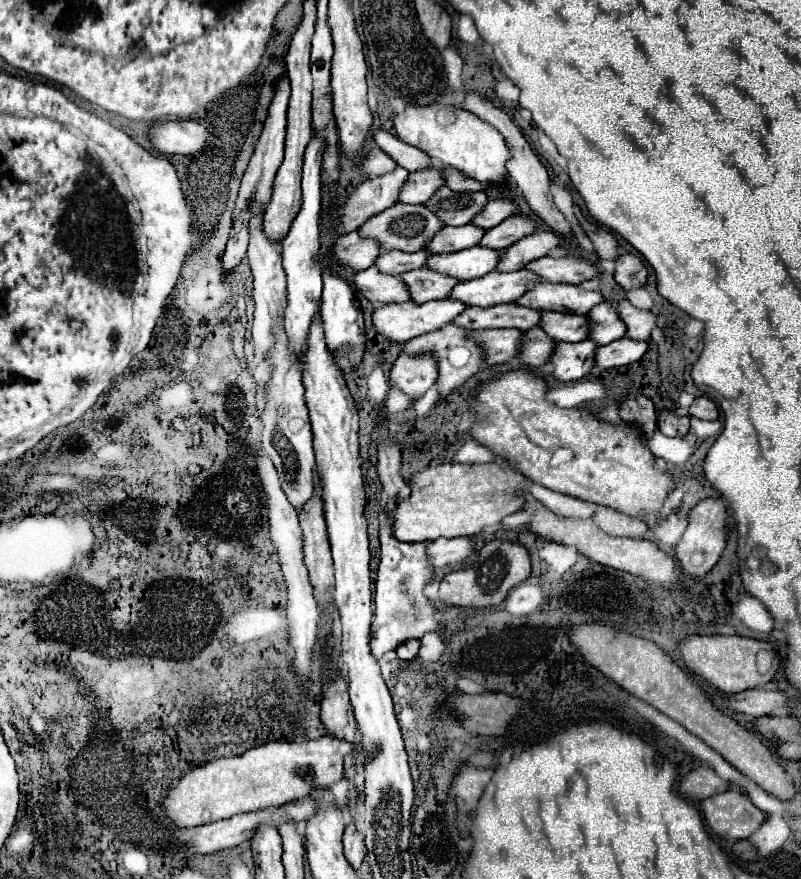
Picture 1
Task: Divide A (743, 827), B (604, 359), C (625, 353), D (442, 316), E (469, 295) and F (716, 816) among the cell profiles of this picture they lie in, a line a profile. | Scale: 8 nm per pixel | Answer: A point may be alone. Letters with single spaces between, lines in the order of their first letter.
A F
B C
D
E

